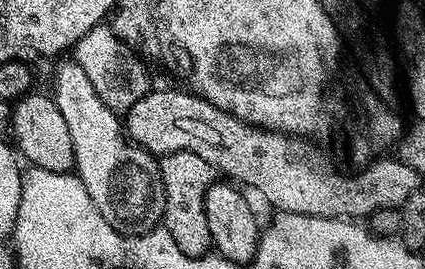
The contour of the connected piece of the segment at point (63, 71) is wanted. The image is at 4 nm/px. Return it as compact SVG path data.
M67 59L58 67L53 77L51 96L67 122L67 131L71 131L71 143L75 147L75 175L83 187L87 187L87 195L91 195L91 203L95 203L99 215L103 215L115 231L127 237L138 237L158 228L165 220L165 192L158 158L129 140L118 114L105 105L93 90L83 69L73 59Z

